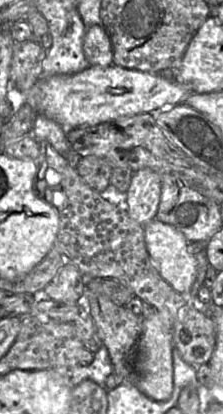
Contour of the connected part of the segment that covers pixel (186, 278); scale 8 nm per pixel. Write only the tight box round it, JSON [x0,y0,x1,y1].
[143,219,197,294]

